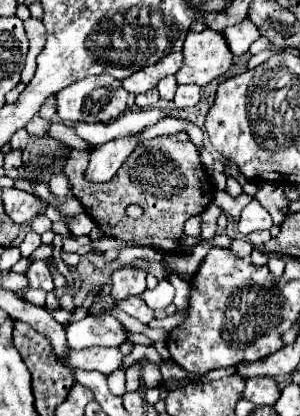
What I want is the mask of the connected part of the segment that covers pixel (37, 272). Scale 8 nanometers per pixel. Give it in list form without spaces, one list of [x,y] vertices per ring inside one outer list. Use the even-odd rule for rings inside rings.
[[[42,260],[32,262],[24,276],[26,276],[26,280],[28,280],[28,286],[16,292],[20,298],[24,298],[24,294],[26,294],[28,290],[34,290],[34,288],[40,288],[40,290],[44,290],[44,292],[52,292],[52,290],[54,290],[52,274],[50,274],[46,262],[42,262]]]

